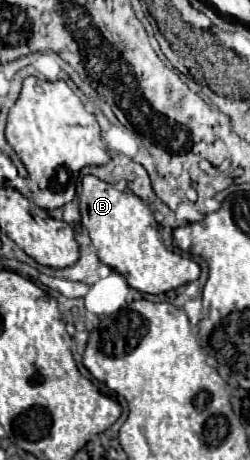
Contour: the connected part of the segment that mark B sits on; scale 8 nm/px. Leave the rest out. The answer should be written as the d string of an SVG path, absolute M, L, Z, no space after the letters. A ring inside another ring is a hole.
M86 175L82 180L79 208L80 222L98 249L100 261L124 275L130 287L158 295L200 277L200 267L192 259L164 247L152 209L134 193L118 191L114 185L100 181L94 175Z

